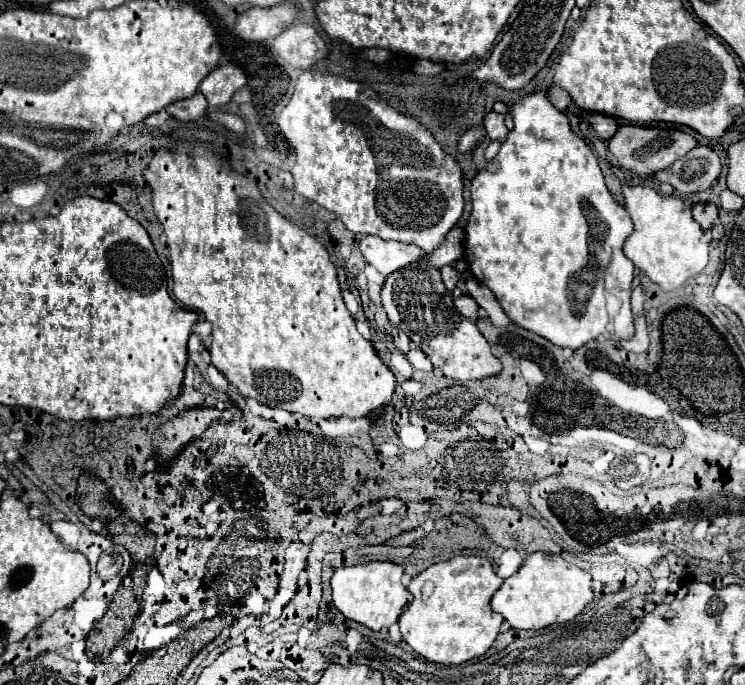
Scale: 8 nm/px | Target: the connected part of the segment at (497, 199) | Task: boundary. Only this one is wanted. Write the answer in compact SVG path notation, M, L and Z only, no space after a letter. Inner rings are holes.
M539 91L535 95L529 95L523 101L519 101L517 105L513 105L511 107L511 115L513 115L513 121L515 121L515 129L507 133L507 139L501 143L501 149L495 155L495 159L487 161L487 165L477 173L477 177L471 183L473 211L471 211L471 217L467 221L467 229L465 229L467 231L467 235L465 235L465 255L467 255L469 271L473 273L473 277L477 281L487 285L495 293L495 297L499 299L503 311L511 317L513 323L517 323L517 325L521 325L521 327L525 327L525 329L549 339L551 343L555 343L559 347L579 349L587 341L597 339L599 335L619 337L619 339L621 337L631 337L633 335L633 315L631 315L629 297L631 297L631 281L633 281L633 263L623 255L623 243L627 241L627 235L631 235L631 231L633 231L631 217L611 197L611 193L609 193L609 189L605 185L601 167L599 167L597 157L593 155L591 147L571 131L567 115L563 111L557 111L545 99L543 91ZM593 229L603 229L597 239L593 237Z

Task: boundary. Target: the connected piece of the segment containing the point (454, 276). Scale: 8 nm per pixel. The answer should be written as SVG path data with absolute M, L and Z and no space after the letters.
M453 265L441 267L441 275L443 275L443 283L445 283L447 291L453 291L457 287L457 283L459 283L459 277L461 277L461 273Z

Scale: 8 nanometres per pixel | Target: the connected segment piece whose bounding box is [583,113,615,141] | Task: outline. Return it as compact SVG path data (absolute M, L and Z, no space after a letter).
M583 113L589 123L593 125L593 129L599 133L599 137L603 141L609 141L613 135L615 135L615 121L613 119L607 119L605 115L597 115L597 113Z

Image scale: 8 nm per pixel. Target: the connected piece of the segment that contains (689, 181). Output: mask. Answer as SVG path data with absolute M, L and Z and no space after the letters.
M699 145L683 159L675 161L669 169L657 171L653 179L671 183L679 193L707 191L721 173L721 161L711 147Z

